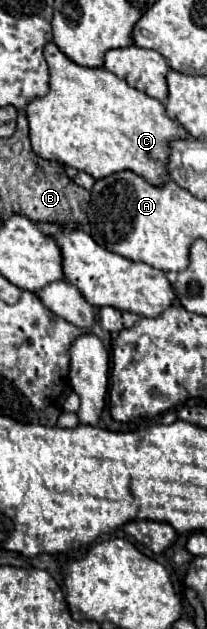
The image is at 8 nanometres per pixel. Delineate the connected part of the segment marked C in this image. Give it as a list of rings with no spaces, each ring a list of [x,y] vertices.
[[[54,42],[46,44],[44,58],[50,70],[50,92],[26,106],[32,150],[46,160],[88,172],[96,180],[120,170],[132,170],[152,186],[162,186],[170,178],[168,142],[190,138],[166,114],[166,106],[130,88],[106,68],[82,68],[74,64]]]

